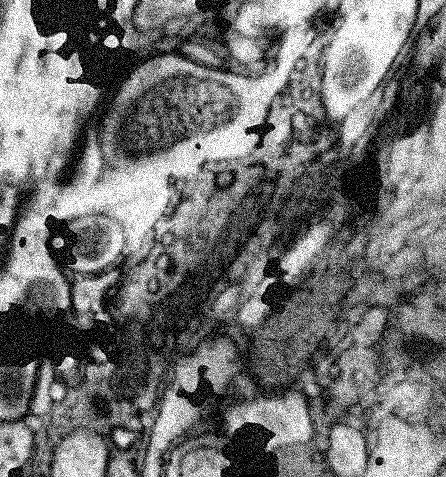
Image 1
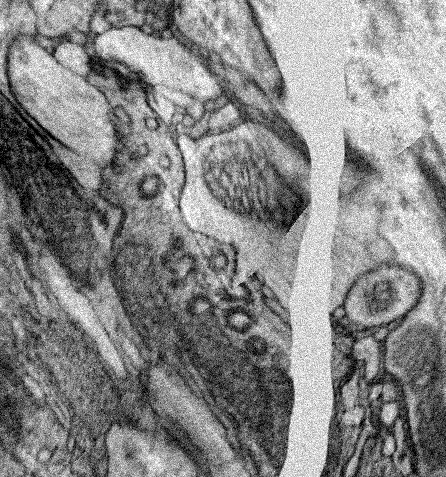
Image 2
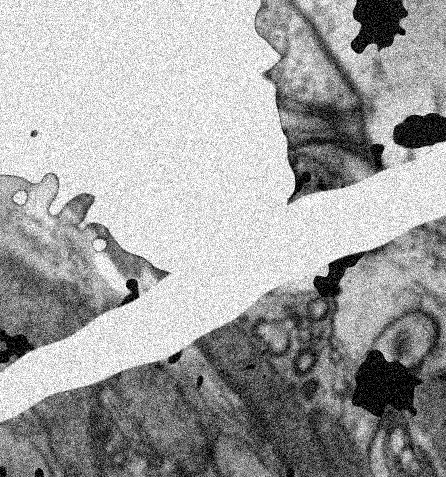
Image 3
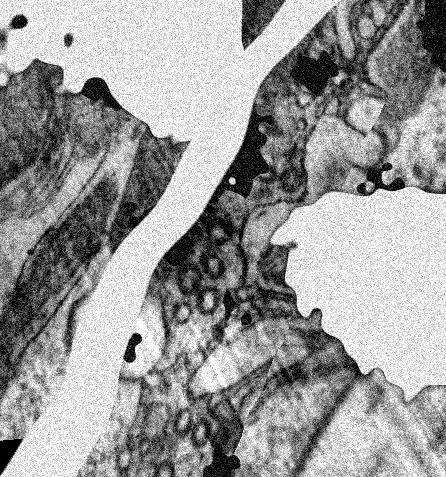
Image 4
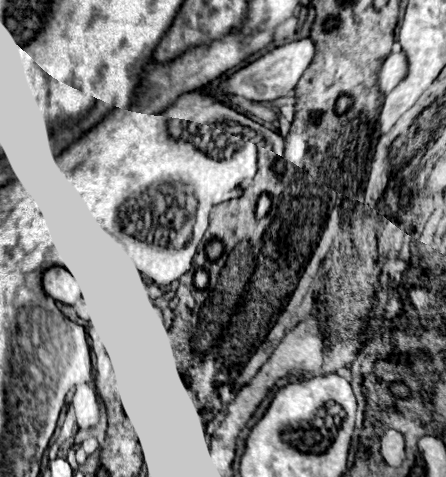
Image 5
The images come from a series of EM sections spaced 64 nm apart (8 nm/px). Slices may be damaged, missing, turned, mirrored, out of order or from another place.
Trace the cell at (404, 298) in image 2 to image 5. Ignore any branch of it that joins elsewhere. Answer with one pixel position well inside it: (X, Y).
(58, 283)

